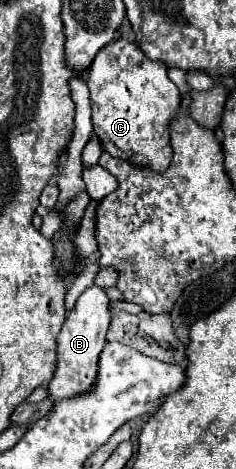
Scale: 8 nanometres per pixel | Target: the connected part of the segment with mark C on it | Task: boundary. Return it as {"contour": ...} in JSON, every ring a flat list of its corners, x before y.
{"contour":[[115,39,97,53,89,67,87,85,93,101,93,129,105,151,135,165,163,171,171,161,169,123,179,111,179,89,167,77,167,65,151,61,133,41]]}

